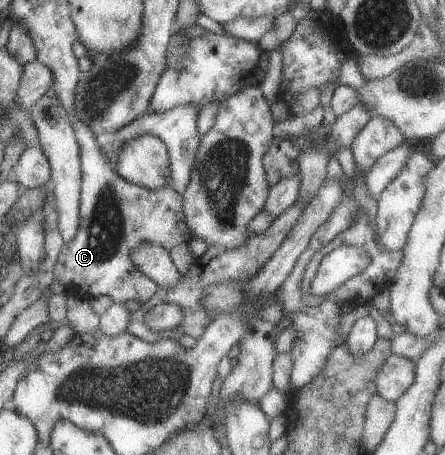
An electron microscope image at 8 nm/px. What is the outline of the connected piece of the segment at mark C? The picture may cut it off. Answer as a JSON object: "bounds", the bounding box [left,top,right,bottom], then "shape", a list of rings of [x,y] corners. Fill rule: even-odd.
{"bounds":[52,119,192,303],"shape":[[[73,119],[71,126],[78,141],[79,166],[81,167],[78,225],[74,237],[69,242],[63,243],[57,253],[52,268],[53,281],[62,283],[65,292],[76,294],[80,299],[106,296],[114,303],[124,303],[128,300],[142,303],[154,295],[157,285],[135,268],[131,260],[131,252],[145,242],[163,247],[165,250],[181,243],[188,243],[192,235],[184,223],[181,195],[168,185],[160,189],[149,190],[122,179],[115,172],[112,163],[102,153],[101,141],[95,139],[83,123]]]}

